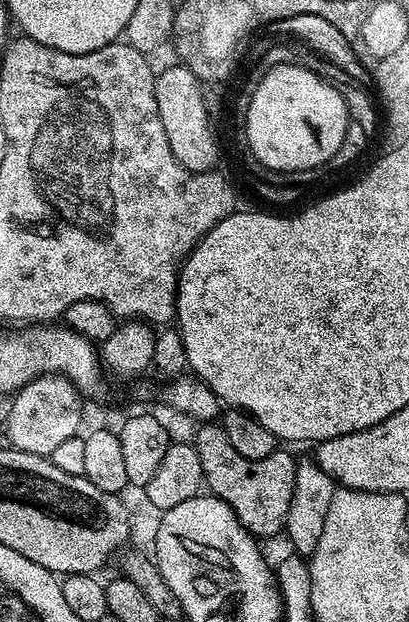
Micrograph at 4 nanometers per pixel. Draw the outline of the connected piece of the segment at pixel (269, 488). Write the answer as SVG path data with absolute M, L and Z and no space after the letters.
M202 423L199 425L202 426L199 427L198 434L192 438L192 444L194 450L200 455L200 467L208 489L210 485L209 492L224 503L228 503L228 507L232 507L232 511L240 519L243 527L249 533L253 533L255 538L274 537L277 533L279 536L283 532L289 505L293 499L294 480L297 477L296 458L294 459L290 453L275 451L264 459L244 459L244 455L240 455L240 451L236 451L236 447L228 443L228 435L223 431L221 424Z

